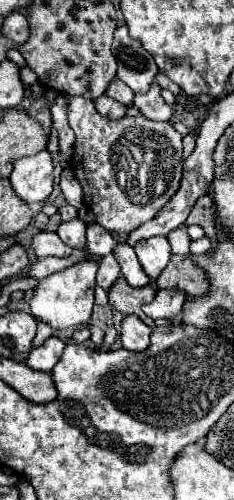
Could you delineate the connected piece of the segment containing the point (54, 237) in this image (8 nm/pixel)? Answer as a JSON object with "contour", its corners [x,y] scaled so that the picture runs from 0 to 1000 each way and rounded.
{"contour":[[[197,460],[162,464],[137,476],[128,500],[145,504],[154,516],[197,516],[197,512],[291,516],[308,508],[308,496],[291,496],[291,488],[274,488],[239,464],[197,464]]]}

